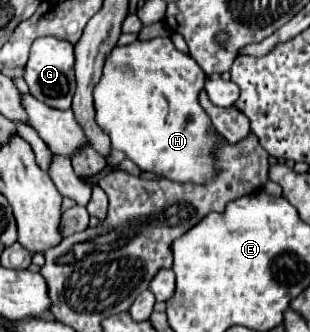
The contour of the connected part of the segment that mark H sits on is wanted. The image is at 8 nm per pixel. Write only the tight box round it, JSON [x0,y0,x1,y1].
[93,37,215,183]

